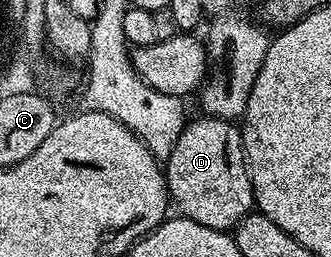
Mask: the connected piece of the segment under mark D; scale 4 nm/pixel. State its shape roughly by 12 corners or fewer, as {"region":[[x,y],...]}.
{"region":[[207,114],[167,158],[179,215],[219,232],[254,208],[244,138]]}

